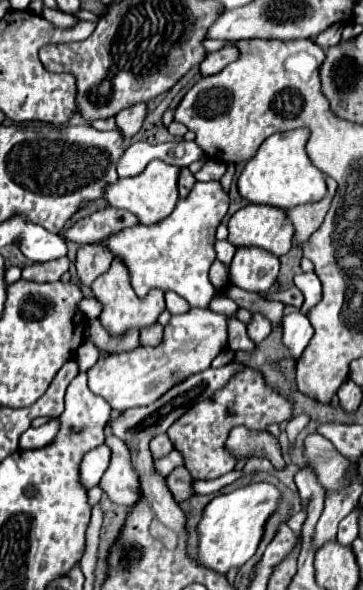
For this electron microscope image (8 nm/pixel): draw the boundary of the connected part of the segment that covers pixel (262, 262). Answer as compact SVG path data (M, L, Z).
M242 246L236 250L230 274L232 284L248 292L264 294L276 282L280 270L280 260L262 248Z

